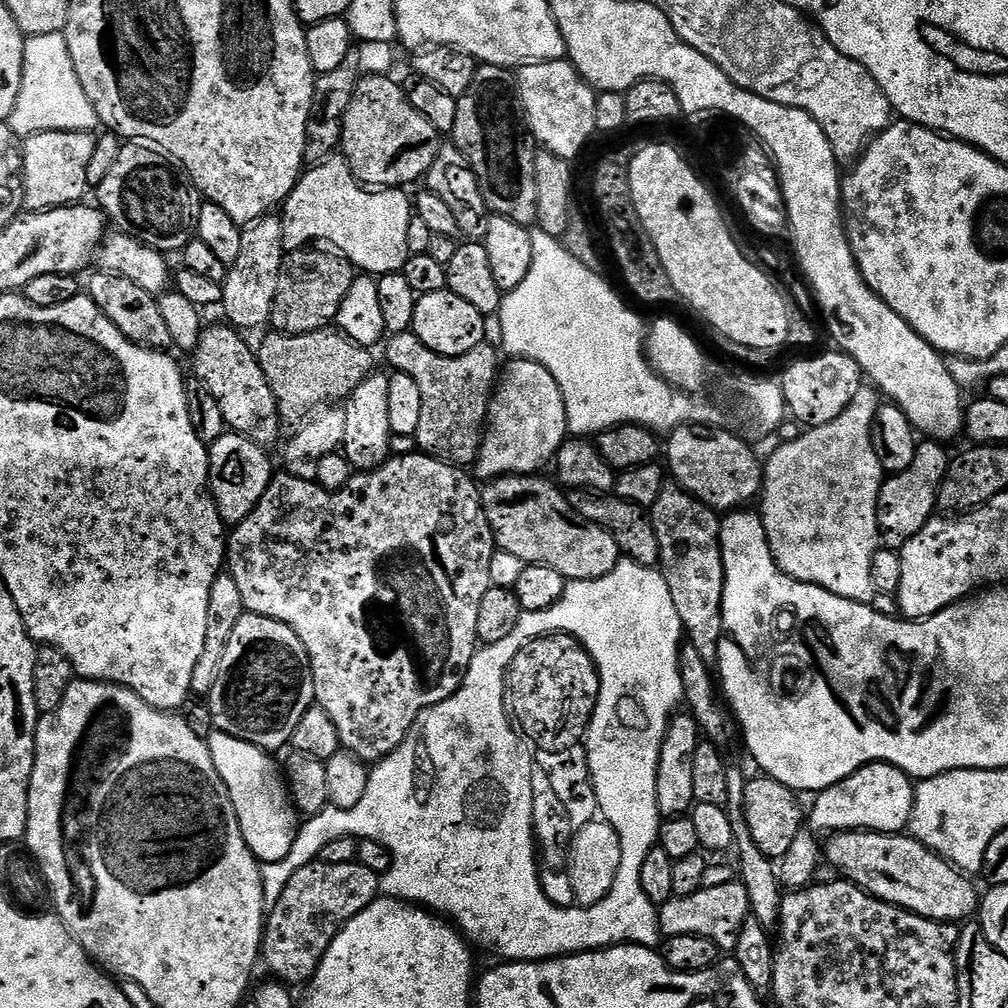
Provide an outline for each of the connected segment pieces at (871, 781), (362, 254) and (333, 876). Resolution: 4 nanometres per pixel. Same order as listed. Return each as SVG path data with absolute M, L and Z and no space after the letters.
M868 764L864 765L856 772L840 780L839 783L830 788L825 788L813 797L813 804L810 814L806 816L811 826L824 832L823 834L834 834L838 831L868 831L868 832L890 832L901 833L907 827L910 810L907 805L901 806L900 800L904 790L896 786L896 782L902 778L902 773L898 769L888 764Z
M312 166L303 173L297 181L292 192L289 192L283 201L282 221L284 226L283 247L288 250L300 250L305 246L320 246L325 244L333 248L340 256L345 256L354 267L360 268L361 273L371 274L379 278L389 275L396 264L395 244L401 241L400 227L404 224L408 212L410 216L410 200L403 196L403 191L396 190L369 190L351 179L343 180L332 168L320 168L324 166Z
M316 862L297 870L273 899L277 900L273 902L272 909L268 912L268 921L264 924L264 941L260 948L264 951L264 964L272 975L269 977L279 978L284 982L303 981L313 967L314 957L317 955L316 944L327 945L340 925L350 917L357 916L377 896L378 880L373 869L366 868L359 862Z

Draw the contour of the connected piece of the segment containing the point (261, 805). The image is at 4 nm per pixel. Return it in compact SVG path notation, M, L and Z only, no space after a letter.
M213 731L207 737L210 754L219 771L224 772L228 798L236 810L238 829L245 840L247 849L265 865L274 864L286 858L292 843L296 841L297 829L292 828L292 820L284 809L282 801L276 797L276 776L272 760L263 752L263 747L248 744L225 732Z

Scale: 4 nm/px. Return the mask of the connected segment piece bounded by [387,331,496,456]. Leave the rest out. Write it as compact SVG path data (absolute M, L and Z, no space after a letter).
M409 331L395 333L391 339L387 341L389 362L396 367L393 369L397 373L414 378L422 396L415 443L418 442L424 447L421 449L432 452L437 451L436 448L453 448L460 456L467 452L475 453L482 436L479 431L476 433L476 428L472 425L472 412L468 408L476 408L480 403L483 405L493 391L492 382L496 378L495 350L488 342L481 342L474 350L461 356L436 358L435 353L423 344L414 342Z

